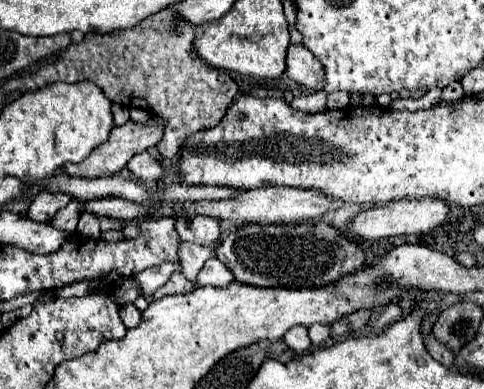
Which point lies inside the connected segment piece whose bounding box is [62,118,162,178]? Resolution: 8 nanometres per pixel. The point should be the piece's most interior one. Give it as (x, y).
(130, 138)

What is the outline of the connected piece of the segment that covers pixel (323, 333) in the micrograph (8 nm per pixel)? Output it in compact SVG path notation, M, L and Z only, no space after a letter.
M312 324L308 328L308 336L312 340L314 346L320 346L328 336L330 336L330 326L324 326L324 324Z

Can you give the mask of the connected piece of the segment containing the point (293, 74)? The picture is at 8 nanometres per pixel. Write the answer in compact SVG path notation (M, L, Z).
M302 44L288 48L286 76L308 90L322 90L324 86L324 66Z

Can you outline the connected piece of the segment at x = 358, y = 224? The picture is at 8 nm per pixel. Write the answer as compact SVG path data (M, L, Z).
M396 200L388 202L384 206L374 206L370 210L360 212L354 216L348 224L348 230L352 238L364 238L364 240L380 240L380 238L392 238L392 236L404 236L404 234L422 234L436 226L440 226L448 216L448 206L442 200Z

